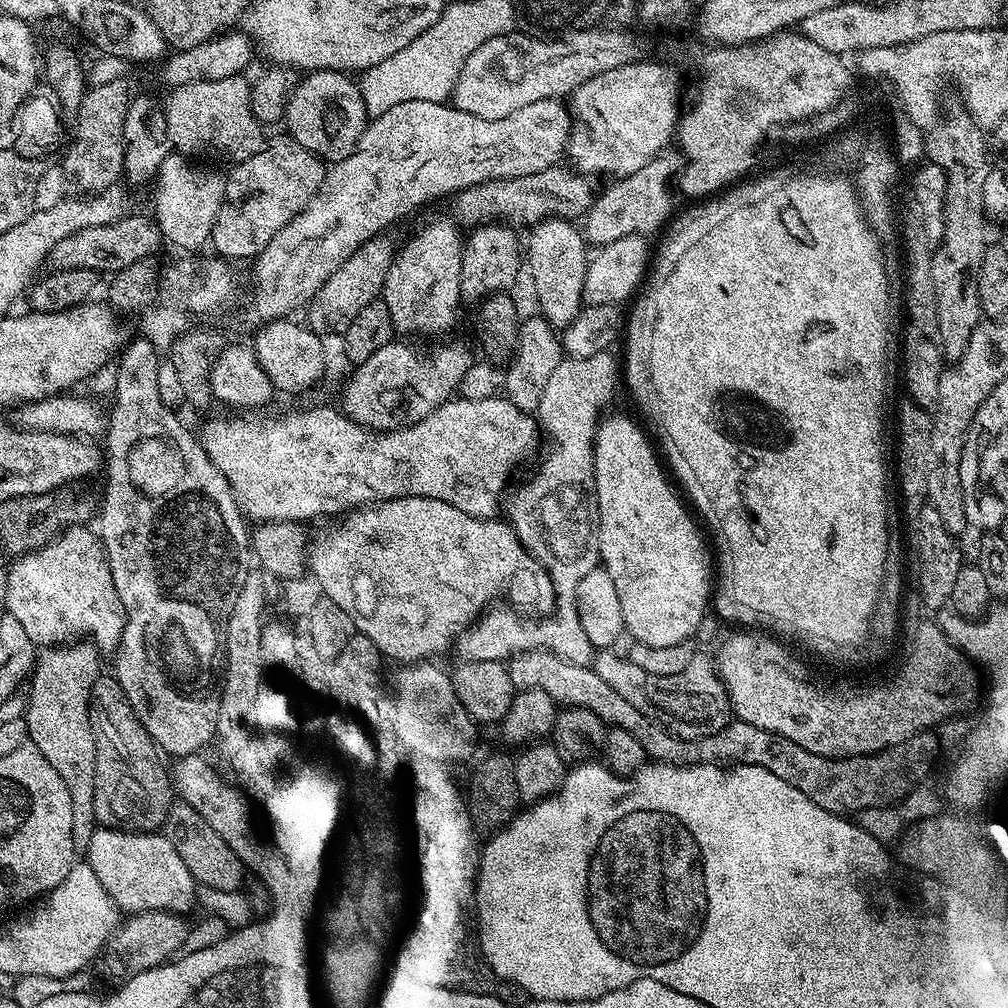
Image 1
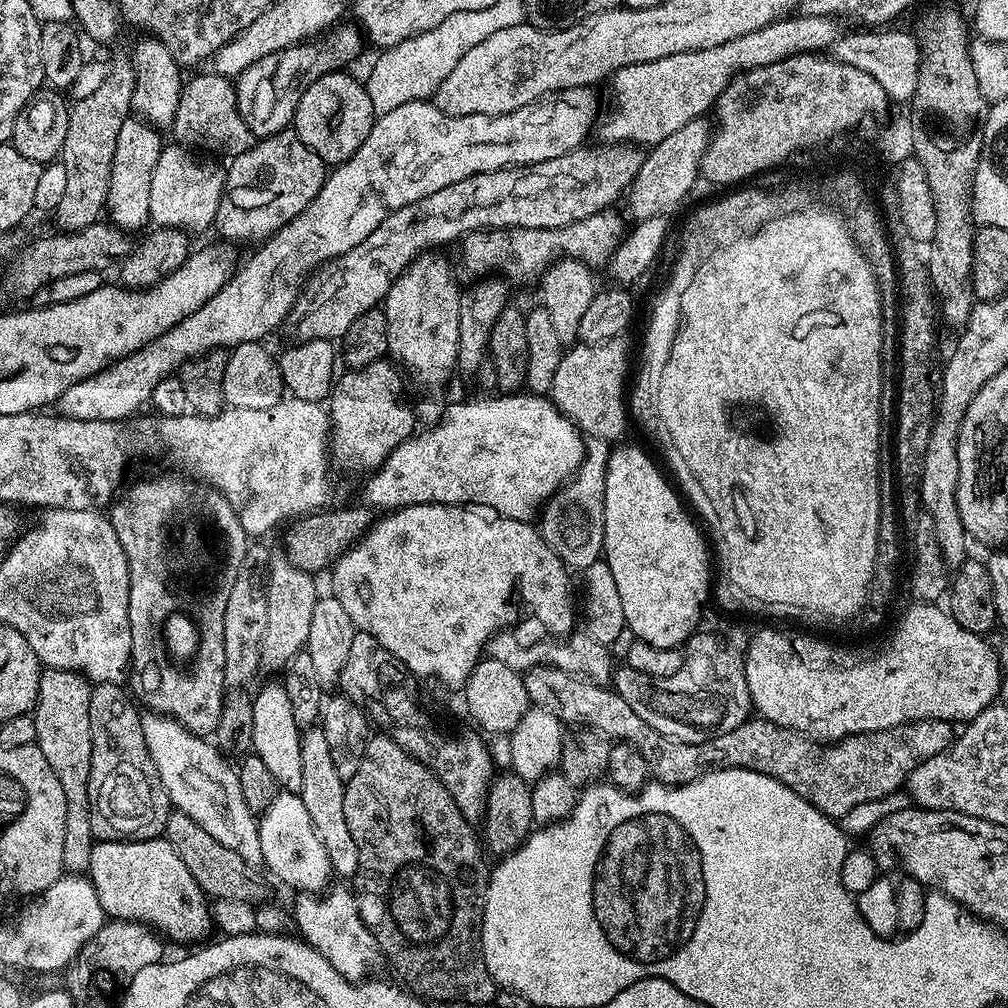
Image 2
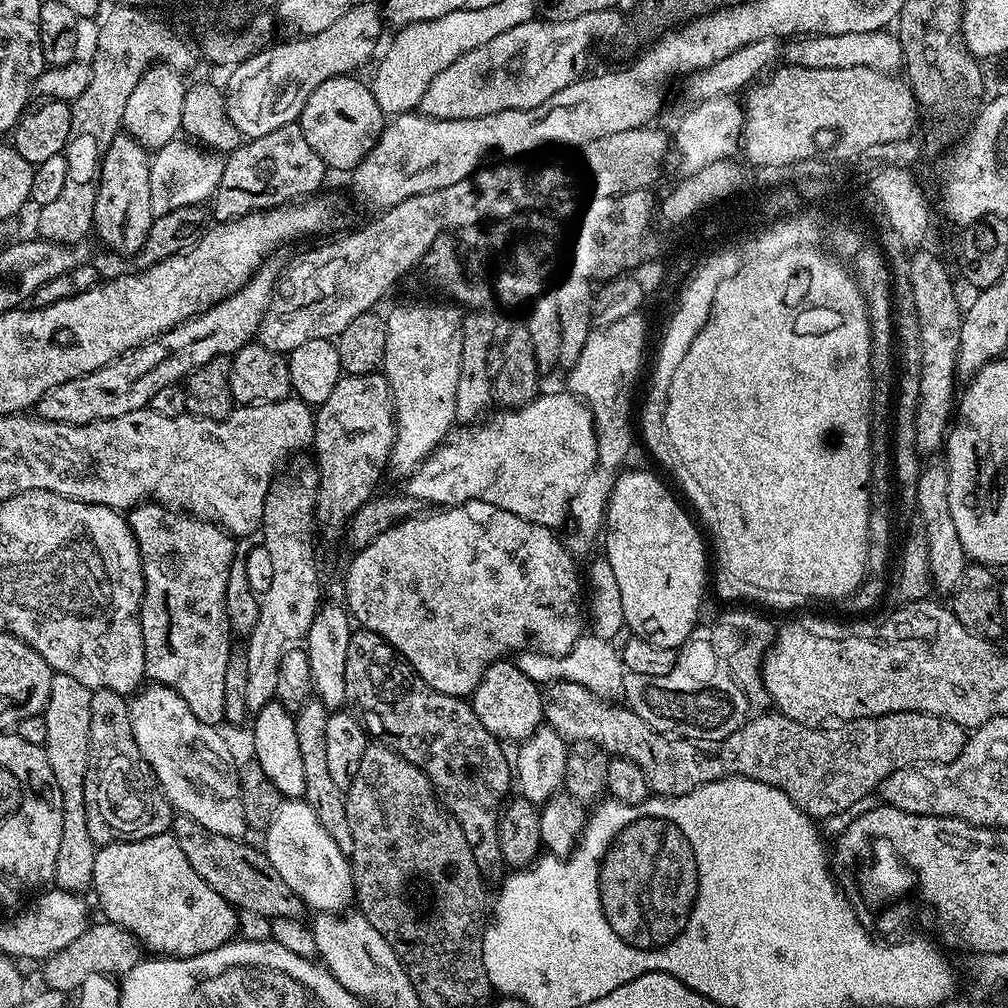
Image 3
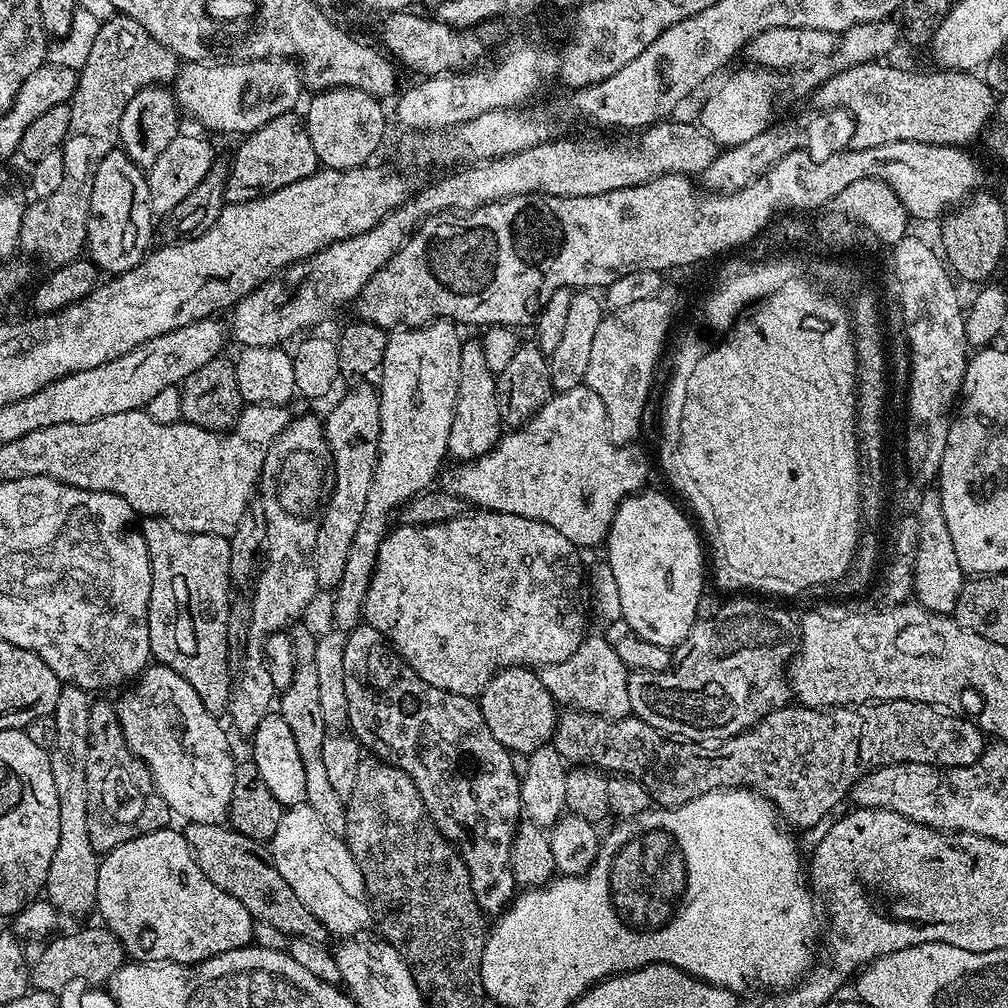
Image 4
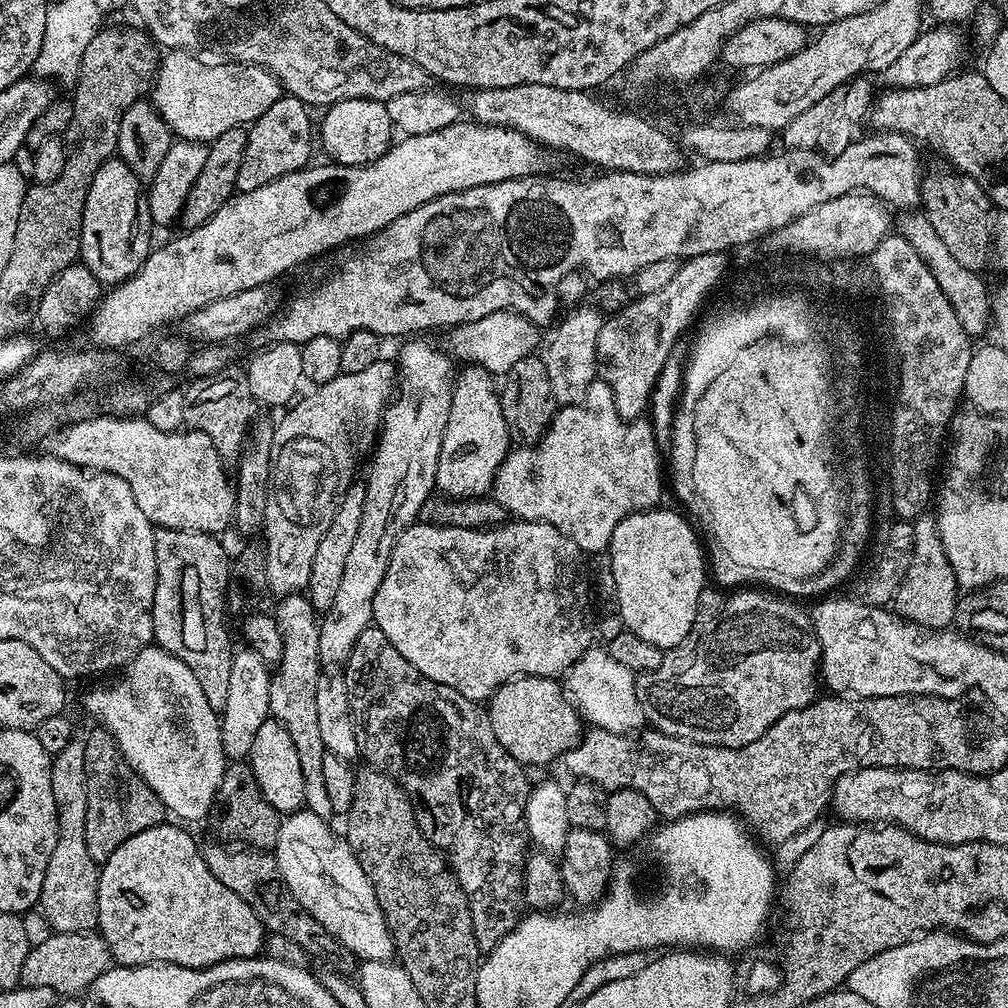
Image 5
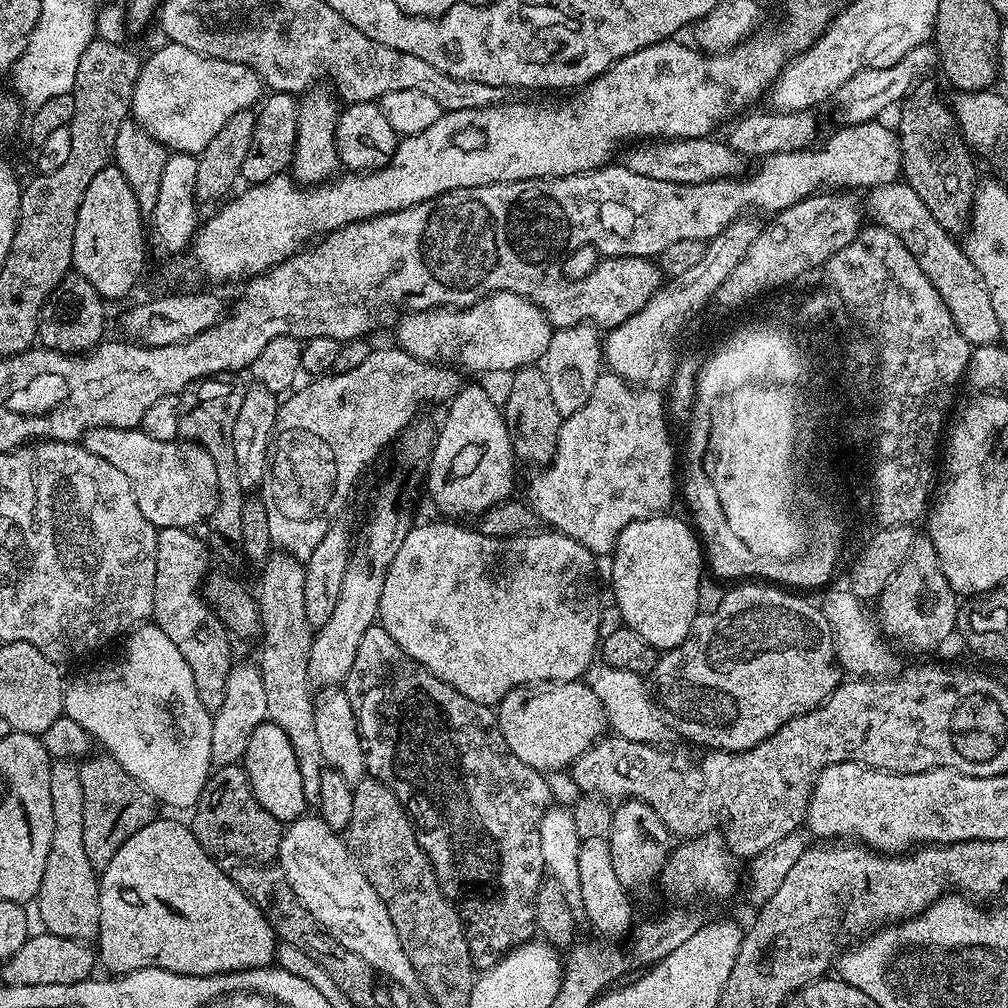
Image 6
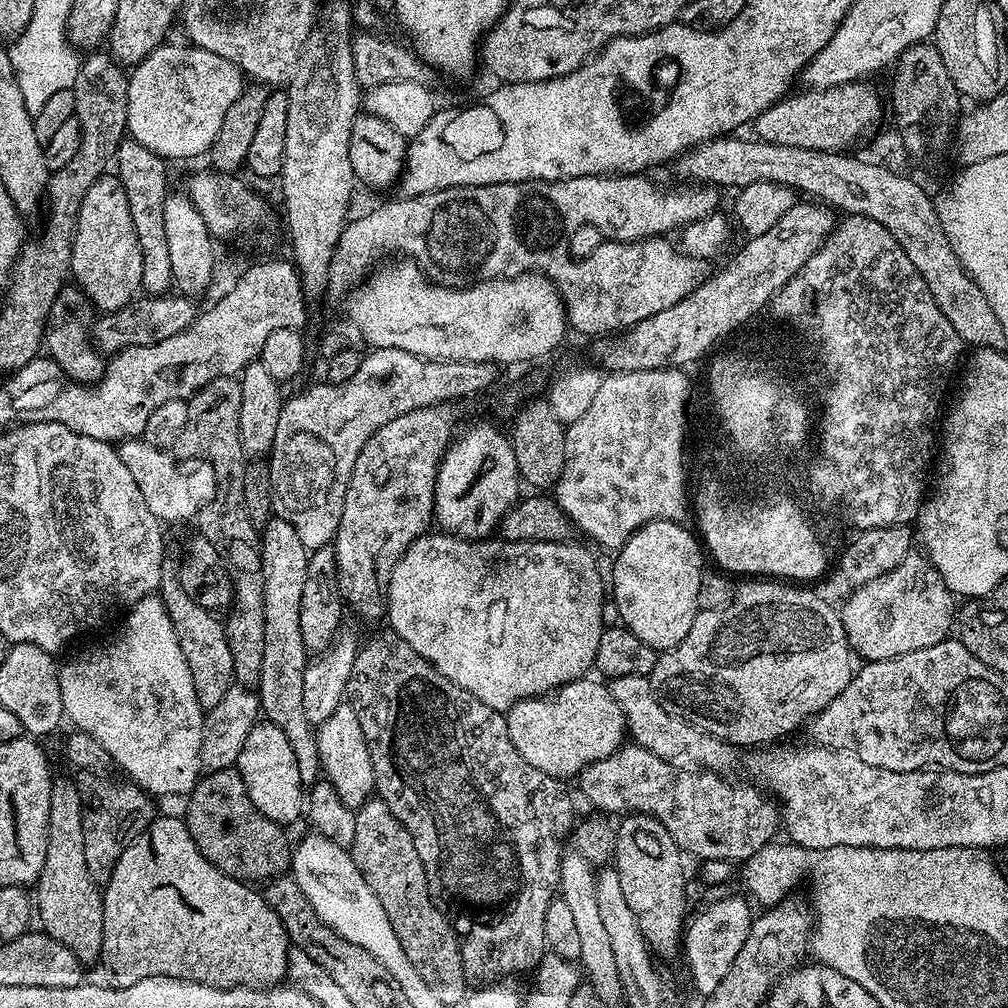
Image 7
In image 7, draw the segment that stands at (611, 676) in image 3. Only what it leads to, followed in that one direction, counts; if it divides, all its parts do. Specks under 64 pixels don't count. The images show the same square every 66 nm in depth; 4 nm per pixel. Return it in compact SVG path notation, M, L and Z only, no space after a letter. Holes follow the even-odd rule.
M649 677L618 678L611 681L610 687L614 702L618 702L624 715L627 735L640 747L650 750L650 754L658 754L658 758L677 766L691 766L696 770L721 774L728 774L735 766L737 749L716 736L706 734L701 728L695 728L684 717L669 710L664 701L652 691Z

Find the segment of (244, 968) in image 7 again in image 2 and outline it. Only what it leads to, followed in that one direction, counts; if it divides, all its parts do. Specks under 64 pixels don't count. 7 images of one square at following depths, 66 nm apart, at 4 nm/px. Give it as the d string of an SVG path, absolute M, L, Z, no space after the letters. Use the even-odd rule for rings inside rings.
M167 838L154 840L102 840L92 845L87 875L102 902L105 917L135 920L155 928L161 937L195 945L214 923L209 897L194 882L186 862L178 858Z

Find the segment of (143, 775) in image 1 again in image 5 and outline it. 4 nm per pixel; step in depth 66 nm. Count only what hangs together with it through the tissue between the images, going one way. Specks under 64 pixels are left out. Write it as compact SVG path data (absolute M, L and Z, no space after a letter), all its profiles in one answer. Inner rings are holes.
M96 726L89 736L83 737L86 754L86 850L97 866L103 866L134 834L150 830L165 823L164 803L146 786L146 782L128 765L114 734L102 726Z

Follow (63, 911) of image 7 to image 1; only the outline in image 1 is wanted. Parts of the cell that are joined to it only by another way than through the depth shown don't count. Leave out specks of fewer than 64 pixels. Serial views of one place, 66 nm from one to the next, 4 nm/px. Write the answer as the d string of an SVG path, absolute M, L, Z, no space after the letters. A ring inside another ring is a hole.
M69 642L48 646L37 655L30 673L32 689L26 692L28 738L58 770L58 778L70 793L70 826L77 850L87 849L98 825L94 814L94 774L96 773L96 739L90 718L90 690L101 675L101 653L91 642Z

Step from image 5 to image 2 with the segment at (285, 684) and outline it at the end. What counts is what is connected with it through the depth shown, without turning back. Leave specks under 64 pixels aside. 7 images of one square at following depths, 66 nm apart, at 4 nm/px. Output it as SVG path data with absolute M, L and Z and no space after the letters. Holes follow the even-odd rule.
M305 727L300 738L300 745L302 746L302 786L298 795L305 803L314 830L325 846L333 873L337 877L338 875L355 877L358 870L358 846L354 842L354 834L350 834L350 826L346 826L346 814L342 811L346 781L338 778L338 770L334 767L330 745L326 743L323 728Z

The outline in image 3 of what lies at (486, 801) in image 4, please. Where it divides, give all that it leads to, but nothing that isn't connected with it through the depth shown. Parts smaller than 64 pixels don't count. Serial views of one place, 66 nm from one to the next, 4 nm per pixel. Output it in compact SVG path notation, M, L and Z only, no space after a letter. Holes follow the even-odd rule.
M367 630L353 631L350 650L346 650L346 694L348 704L373 741L385 744L406 758L406 762L425 772L440 803L462 826L466 838L472 844L472 853L480 871L491 874L499 868L503 869L505 863L498 842L498 822L500 809L510 796L508 787L511 789L514 784L514 768L509 757L507 760L500 749L503 748L501 741L492 736L490 730L482 726L482 722L478 722L478 714L474 714L471 703L459 696L433 690L396 649L390 647L376 632Z

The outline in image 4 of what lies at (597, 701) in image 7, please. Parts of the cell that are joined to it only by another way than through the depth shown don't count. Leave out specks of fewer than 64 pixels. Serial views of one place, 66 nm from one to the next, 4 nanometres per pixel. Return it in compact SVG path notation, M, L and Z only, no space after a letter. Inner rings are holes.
M531 667L500 669L480 691L478 703L482 718L486 718L486 726L490 726L490 734L494 734L494 738L498 738L498 742L502 742L502 746L513 754L531 754L545 747L556 735L557 701L553 700Z

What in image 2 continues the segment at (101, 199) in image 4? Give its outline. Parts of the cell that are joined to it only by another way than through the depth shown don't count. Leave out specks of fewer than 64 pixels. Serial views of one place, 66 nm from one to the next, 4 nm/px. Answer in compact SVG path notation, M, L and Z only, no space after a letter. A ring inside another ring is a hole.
M129 114L118 130L118 142L114 142L114 156L110 166L106 216L115 227L126 233L136 234L144 223L149 223L151 172L162 149L160 136L157 129L135 114Z

